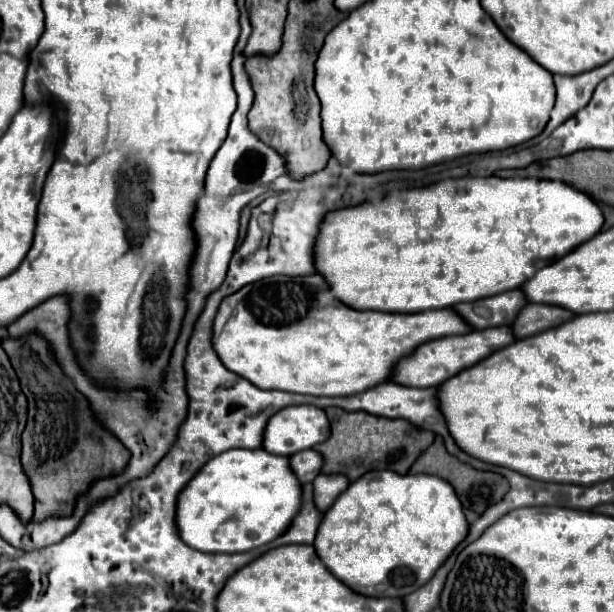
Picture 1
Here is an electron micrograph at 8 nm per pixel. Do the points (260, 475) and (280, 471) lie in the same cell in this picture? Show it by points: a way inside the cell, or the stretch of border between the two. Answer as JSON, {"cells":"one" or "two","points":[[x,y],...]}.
{"cells":"one","points":[[270,475]]}

